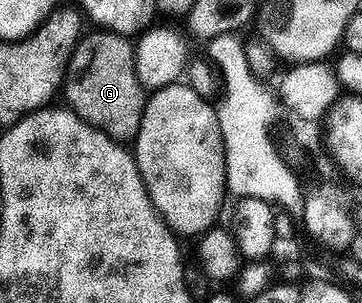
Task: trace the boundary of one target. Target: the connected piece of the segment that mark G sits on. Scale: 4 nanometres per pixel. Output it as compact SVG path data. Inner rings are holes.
M97 28L96 33L91 33L91 31L85 32L81 36L79 43L74 47L74 51L70 55L68 60L68 69L64 72L64 83L62 86L62 97L65 97L67 108L72 109L77 113L80 118L86 123L90 123L94 128L100 129L106 135L110 135L116 141L123 141L125 143L131 142L134 135L138 131L138 127L142 123L142 115L144 114L144 102L146 100L146 90L138 79L138 71L136 70L136 51L133 45L133 42L129 40L127 36L123 33L111 33L109 29Z

